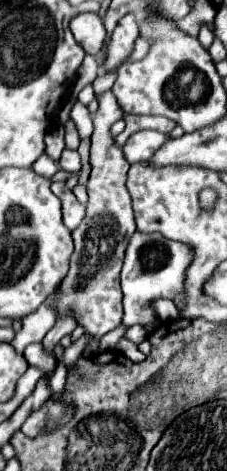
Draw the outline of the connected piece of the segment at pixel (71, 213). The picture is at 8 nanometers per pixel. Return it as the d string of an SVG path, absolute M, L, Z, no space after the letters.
M52 182L52 192L60 198L62 202L62 218L64 218L64 226L68 226L68 230L76 230L76 226L82 222L84 218L84 206L76 200L74 192L66 188L64 182Z

